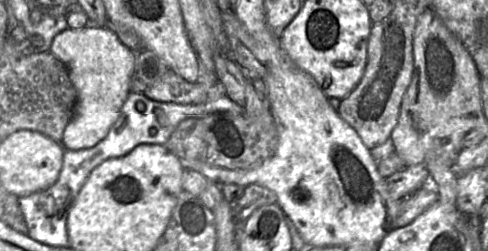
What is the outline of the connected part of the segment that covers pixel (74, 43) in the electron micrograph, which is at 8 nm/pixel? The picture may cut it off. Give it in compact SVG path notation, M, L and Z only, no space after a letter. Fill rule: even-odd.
M97 26L69 28L59 33L49 52L67 67L77 92L75 112L64 130L61 145L72 151L91 148L106 137L120 114L130 93L136 54L114 32Z

